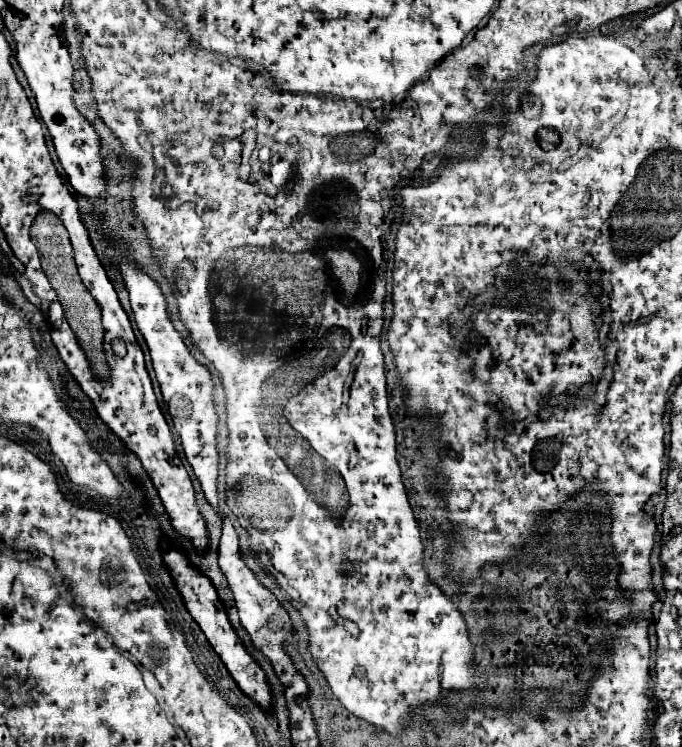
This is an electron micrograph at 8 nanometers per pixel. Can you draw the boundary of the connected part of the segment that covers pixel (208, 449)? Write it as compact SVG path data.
M121 257L121 273L125 279L125 285L129 289L131 307L135 313L135 323L139 331L143 333L149 351L153 369L163 393L163 401L167 405L167 411L171 415L173 427L181 437L181 445L185 451L187 461L191 463L195 475L201 481L201 487L205 491L205 497L209 503L217 509L217 473L219 473L219 457L217 457L217 413L213 405L213 381L207 367L199 365L187 351L181 335L175 331L173 323L167 317L165 297L159 289L159 285L145 275L129 257Z

